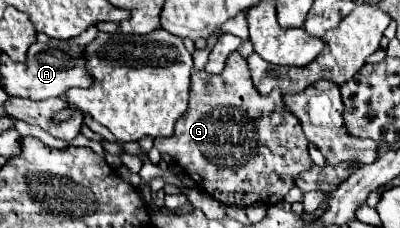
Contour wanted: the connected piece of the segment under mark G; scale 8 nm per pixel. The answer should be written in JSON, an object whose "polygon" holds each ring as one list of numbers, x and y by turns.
{"polygon":[[232,52,226,60,226,68,220,74,208,74,192,70,190,86,190,108,178,118,174,134,168,138,156,138,154,146,172,158,194,184,210,194,224,206,252,206,252,204,278,204,296,186,296,176,300,172,312,170,314,162,308,152,308,138,302,134,302,126,294,114,290,114,282,104,282,94,272,90,268,96,260,96,250,80,248,64,238,54]]}

